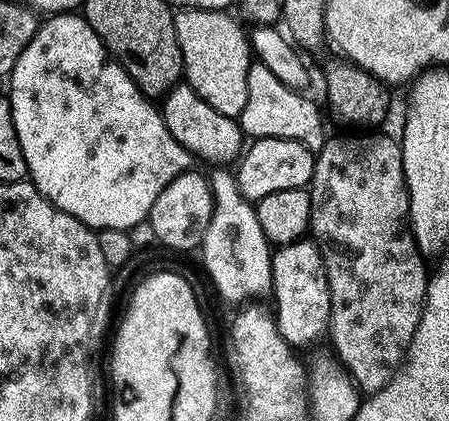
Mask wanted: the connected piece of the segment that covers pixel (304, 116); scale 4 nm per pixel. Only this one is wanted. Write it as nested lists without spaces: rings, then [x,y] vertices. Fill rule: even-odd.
[[[258,61],[250,62],[247,69],[247,105],[243,105],[239,122],[242,132],[250,140],[290,139],[299,141],[314,153],[318,152],[327,140],[327,123],[323,118],[322,108],[317,108],[300,90],[283,85],[270,69]]]

